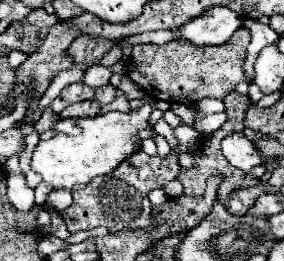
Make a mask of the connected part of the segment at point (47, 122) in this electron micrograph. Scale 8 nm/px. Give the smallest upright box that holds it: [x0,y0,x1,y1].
[34,107,60,134]

